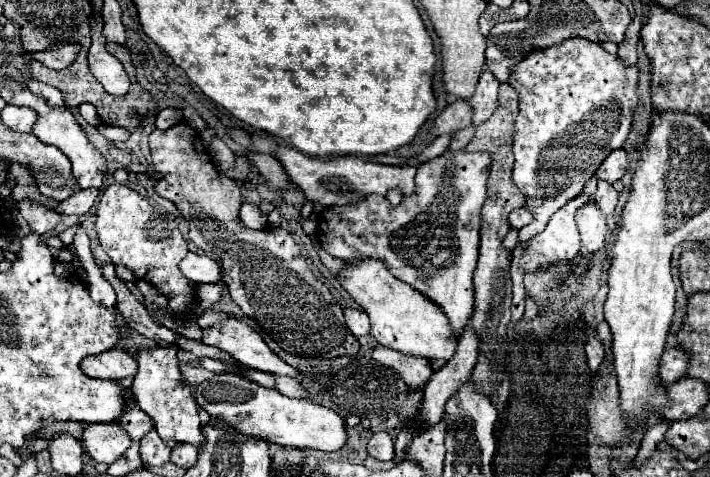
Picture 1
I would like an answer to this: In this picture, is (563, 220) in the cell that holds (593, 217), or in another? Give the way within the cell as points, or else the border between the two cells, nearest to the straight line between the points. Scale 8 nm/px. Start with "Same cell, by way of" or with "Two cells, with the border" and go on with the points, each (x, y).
Two cells, with the border (581, 251), (582, 244), (580, 239), (580, 232), (575, 220), (575, 216), (576, 213), (579, 211), (579, 208), (582, 208), (585, 204), (594, 201)

